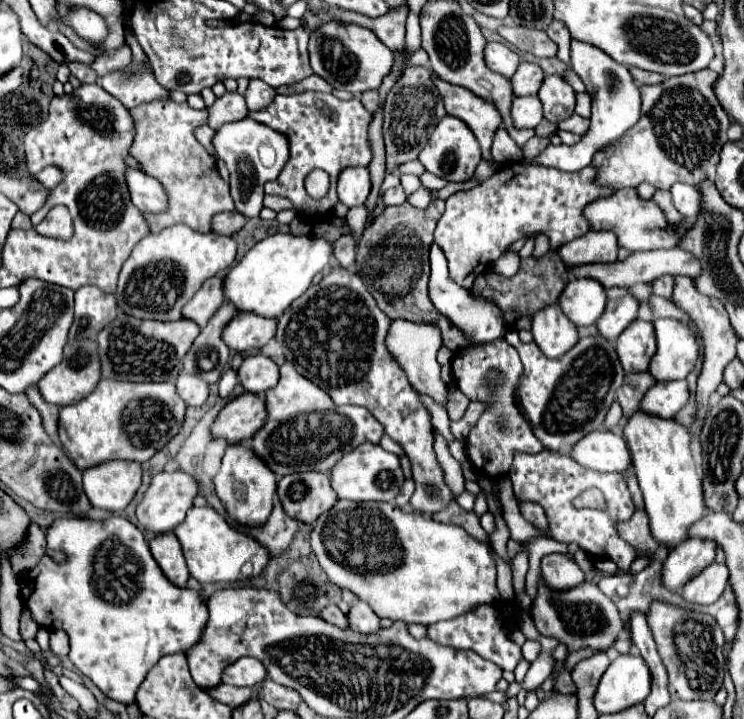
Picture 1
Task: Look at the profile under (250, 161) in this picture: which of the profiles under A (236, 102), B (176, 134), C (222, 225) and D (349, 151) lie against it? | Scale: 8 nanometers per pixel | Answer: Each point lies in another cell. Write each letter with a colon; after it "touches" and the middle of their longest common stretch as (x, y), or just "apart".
A: touches (232, 122)
B: touches (231, 197)
C: touches (240, 213)
D: touches (289, 147)

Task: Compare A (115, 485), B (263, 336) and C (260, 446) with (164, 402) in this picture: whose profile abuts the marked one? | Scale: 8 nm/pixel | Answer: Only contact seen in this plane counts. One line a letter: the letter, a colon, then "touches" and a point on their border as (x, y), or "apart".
A: touches (112, 460)
B: apart
C: apart

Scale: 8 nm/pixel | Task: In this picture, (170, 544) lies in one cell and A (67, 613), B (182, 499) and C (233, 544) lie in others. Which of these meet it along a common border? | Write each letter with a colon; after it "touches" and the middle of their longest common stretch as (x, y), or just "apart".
A: touches (161, 570)
B: touches (163, 532)
C: touches (182, 553)

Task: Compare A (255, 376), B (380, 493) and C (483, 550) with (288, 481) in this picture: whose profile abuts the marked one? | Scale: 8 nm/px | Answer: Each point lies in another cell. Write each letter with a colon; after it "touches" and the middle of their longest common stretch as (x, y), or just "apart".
A: apart
B: touches (332, 487)
C: touches (324, 512)

